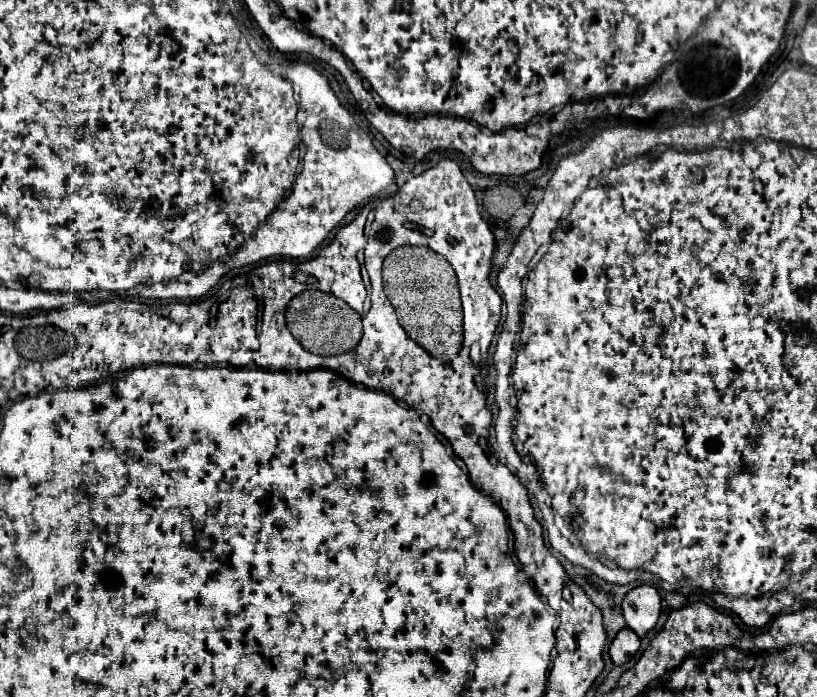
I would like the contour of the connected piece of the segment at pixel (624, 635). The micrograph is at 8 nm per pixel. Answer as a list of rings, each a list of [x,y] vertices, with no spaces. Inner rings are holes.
[[[624,628],[614,638],[614,642],[610,646],[610,656],[612,656],[614,664],[624,664],[630,660],[630,656],[634,656],[638,652],[638,648],[640,648],[640,638],[630,628]]]

